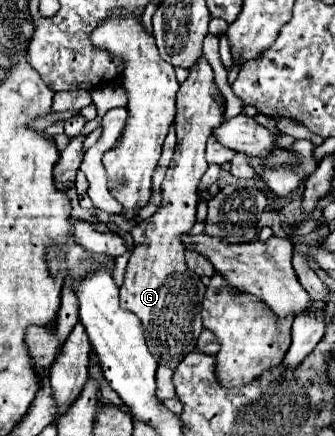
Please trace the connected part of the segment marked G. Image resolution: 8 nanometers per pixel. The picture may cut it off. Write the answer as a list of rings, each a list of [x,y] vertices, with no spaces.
[[[206,58],[198,60],[178,90],[174,120],[178,144],[162,182],[162,202],[154,216],[136,220],[138,224],[130,230],[136,246],[126,266],[124,284],[120,288],[120,304],[128,312],[136,314],[142,322],[146,344],[152,356],[158,360],[158,364],[168,364],[170,368],[176,368],[180,360],[196,348],[198,336],[202,332],[200,308],[206,286],[202,284],[200,276],[186,266],[186,248],[180,242],[180,236],[190,232],[196,224],[198,184],[208,170],[208,162],[204,158],[206,140],[224,120],[224,106],[212,96],[214,90],[216,84],[210,64]]]

